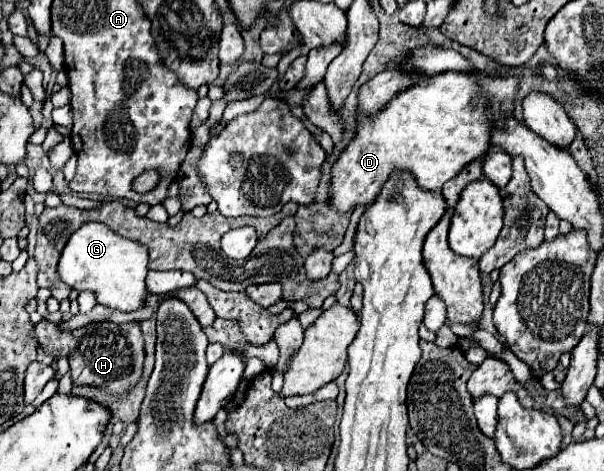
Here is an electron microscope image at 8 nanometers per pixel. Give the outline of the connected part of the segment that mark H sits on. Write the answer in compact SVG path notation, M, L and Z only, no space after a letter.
M41 320L33 326L33 338L53 360L59 360L61 356L69 360L71 380L77 386L97 386L113 396L123 396L133 390L141 378L145 350L139 322L93 322L77 332L61 332L57 324Z

